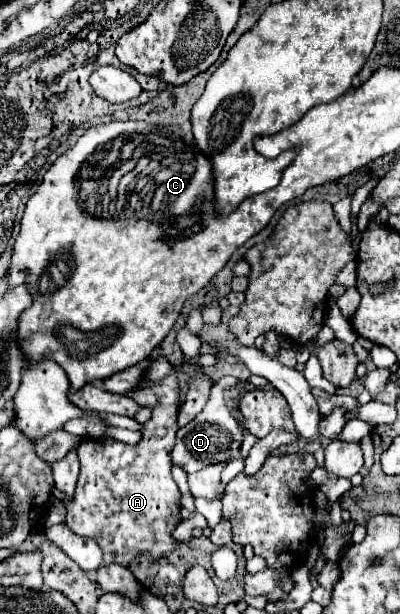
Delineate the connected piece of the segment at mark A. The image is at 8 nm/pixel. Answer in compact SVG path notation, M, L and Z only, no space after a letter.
M162 355L152 357L146 365L144 365L144 377L140 379L140 383L126 393L126 397L134 399L138 405L144 405L152 411L152 417L144 423L142 427L142 439L136 445L128 445L120 441L112 439L84 439L78 447L78 457L80 457L80 477L76 483L76 493L74 493L74 501L68 503L68 517L66 517L66 525L76 533L76 535L84 535L94 539L102 553L104 553L104 563L118 563L128 567L128 563L148 551L152 557L160 557L164 553L170 553L172 549L176 549L178 541L172 539L170 531L182 521L180 517L180 491L178 485L174 483L170 469L170 451L174 447L174 439L176 439L176 415L178 415L178 373L172 367L172 363L168 359L164 359Z

